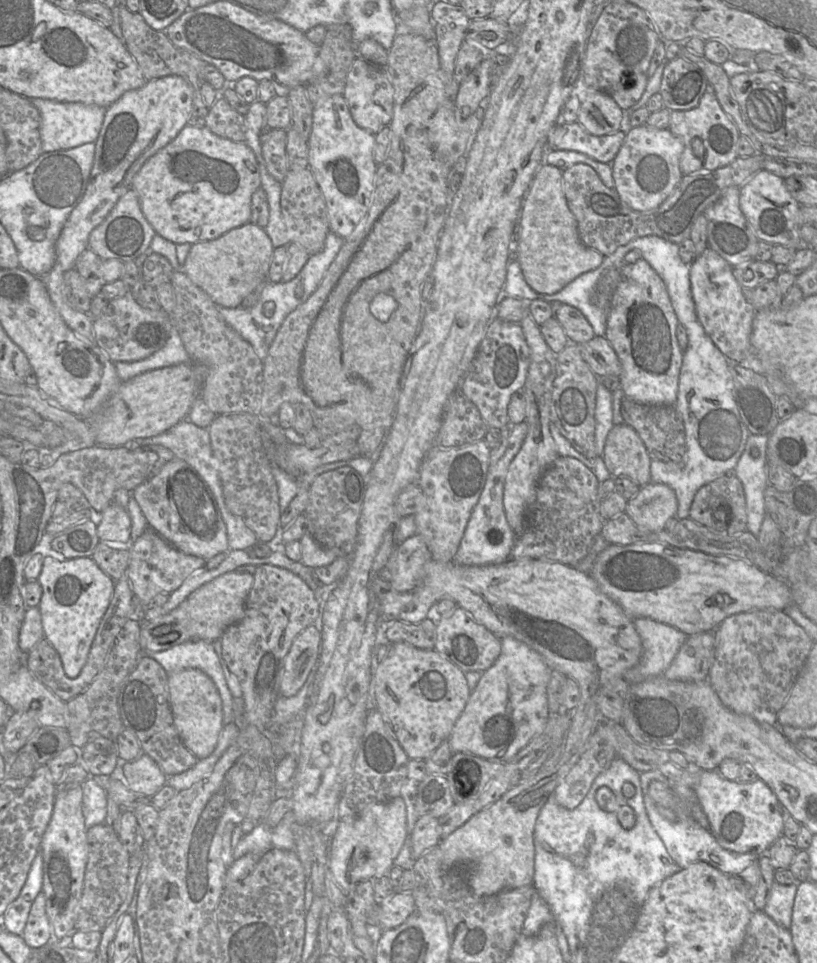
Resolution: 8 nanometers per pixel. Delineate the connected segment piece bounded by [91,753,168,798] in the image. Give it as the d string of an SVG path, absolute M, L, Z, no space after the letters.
M145 753L132 761L118 757L117 765L110 775L91 777L94 777L102 787L108 778L117 779L130 791L148 798L166 785L168 778L158 764Z

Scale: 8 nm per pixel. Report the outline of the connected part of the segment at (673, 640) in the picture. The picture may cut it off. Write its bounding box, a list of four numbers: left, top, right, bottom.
[623,618,688,685]

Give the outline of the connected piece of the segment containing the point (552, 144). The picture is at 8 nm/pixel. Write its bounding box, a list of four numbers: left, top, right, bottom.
[547,122,625,164]

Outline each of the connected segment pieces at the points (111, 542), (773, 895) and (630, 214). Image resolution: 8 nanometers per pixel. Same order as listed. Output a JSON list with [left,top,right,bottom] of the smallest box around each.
[[97,503,131,550],[763,881,798,929],[562,153,765,256]]

